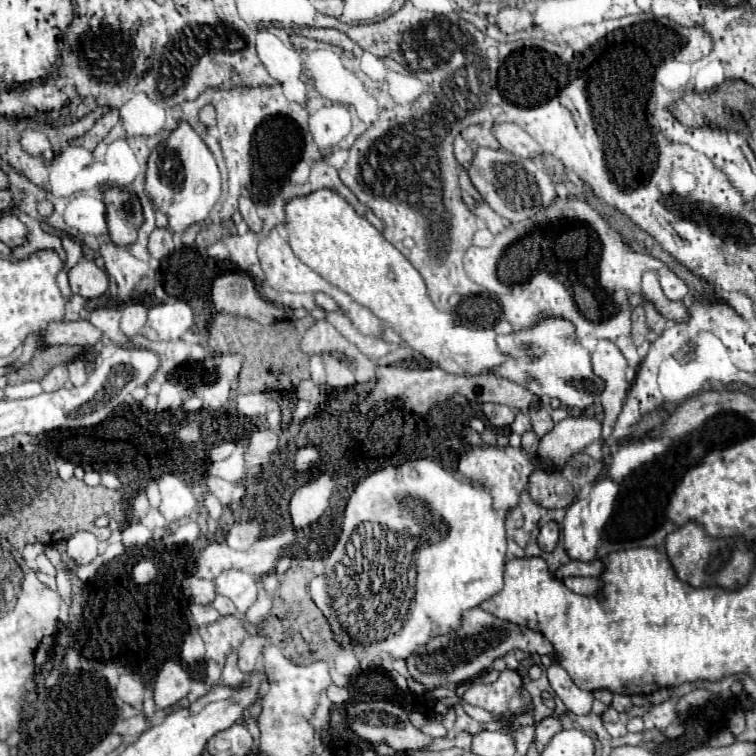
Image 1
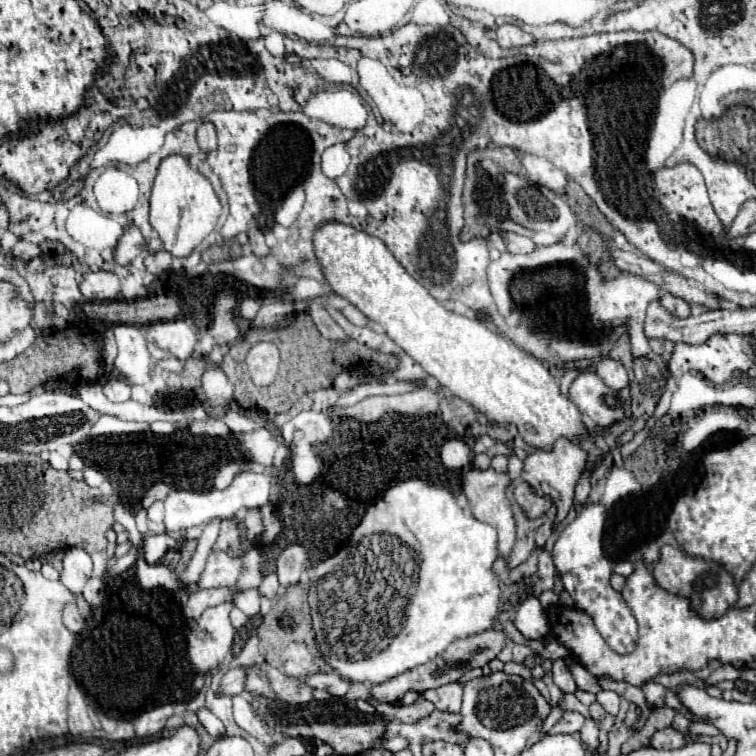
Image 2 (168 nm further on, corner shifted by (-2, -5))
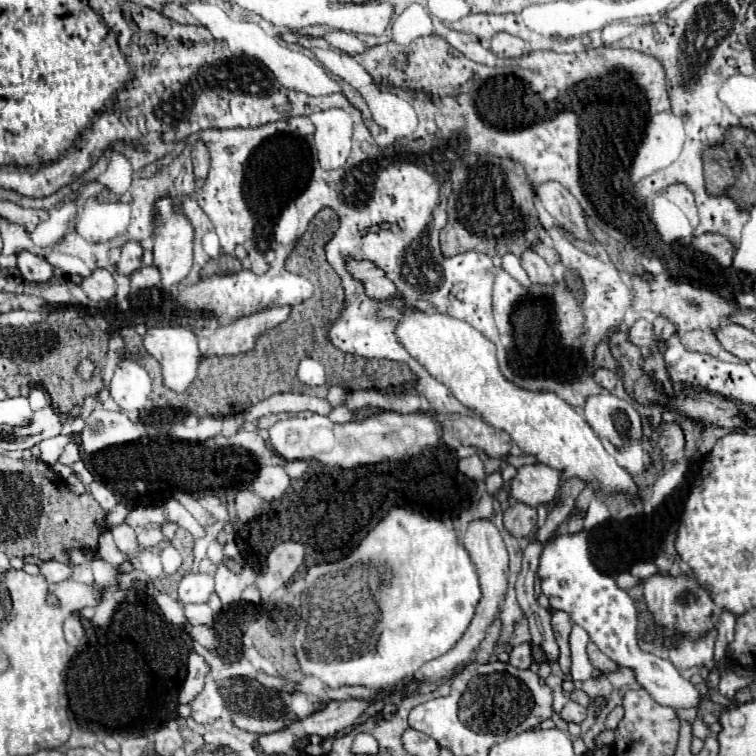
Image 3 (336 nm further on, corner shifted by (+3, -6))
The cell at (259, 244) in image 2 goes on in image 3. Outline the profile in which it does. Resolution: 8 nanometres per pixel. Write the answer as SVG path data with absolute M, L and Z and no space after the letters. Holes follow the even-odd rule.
M250 249L250 251L248 251L248 259L250 259L252 271L254 271L256 275L262 275L262 273L268 269L268 263L264 261L264 255L262 255L258 249Z

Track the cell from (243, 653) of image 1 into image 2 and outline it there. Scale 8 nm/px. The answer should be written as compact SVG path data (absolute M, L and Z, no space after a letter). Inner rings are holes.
M237 666L225 672L223 680L221 680L221 692L227 696L233 694L241 694L245 690L245 682L247 682L247 668L245 666Z

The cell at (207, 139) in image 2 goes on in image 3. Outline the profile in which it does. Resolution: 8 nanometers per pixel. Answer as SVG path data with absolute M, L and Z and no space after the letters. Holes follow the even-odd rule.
M198 141L196 147L192 149L192 161L194 161L194 177L206 179L208 169L210 169L210 155L208 155L208 149L202 141Z

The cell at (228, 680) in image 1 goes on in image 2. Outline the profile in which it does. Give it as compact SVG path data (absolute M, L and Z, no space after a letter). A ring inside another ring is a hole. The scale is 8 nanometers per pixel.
M237 694L231 698L233 700L233 716L235 716L235 722L247 730L249 734L253 734L259 742L263 744L273 744L273 738L267 734L265 730L265 724L261 722L261 718L255 714L255 710L251 708L249 704L249 698L245 694Z

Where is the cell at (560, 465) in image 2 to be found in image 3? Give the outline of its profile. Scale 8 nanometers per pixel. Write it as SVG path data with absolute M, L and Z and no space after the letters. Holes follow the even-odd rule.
M546 465L520 467L510 483L510 497L524 505L542 505L556 499L560 473Z

